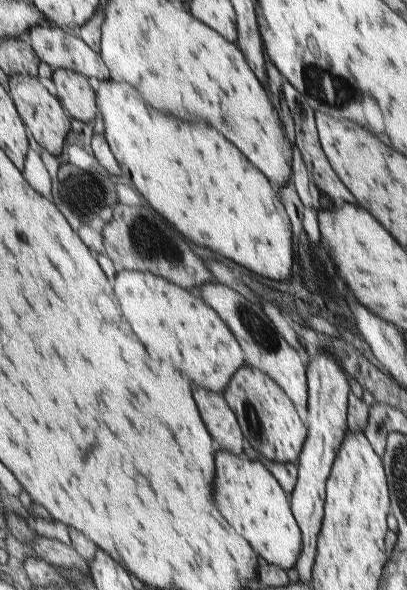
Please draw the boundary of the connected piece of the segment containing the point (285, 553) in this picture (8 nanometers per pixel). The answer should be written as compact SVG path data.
M220 451L220 461L216 461L216 465L220 465L220 477L216 477L216 505L220 505L224 519L236 533L247 538L263 560L286 571L294 567L300 551L303 551L303 535L292 517L291 499L286 497L282 486L264 463L250 461L244 453L239 456Z

